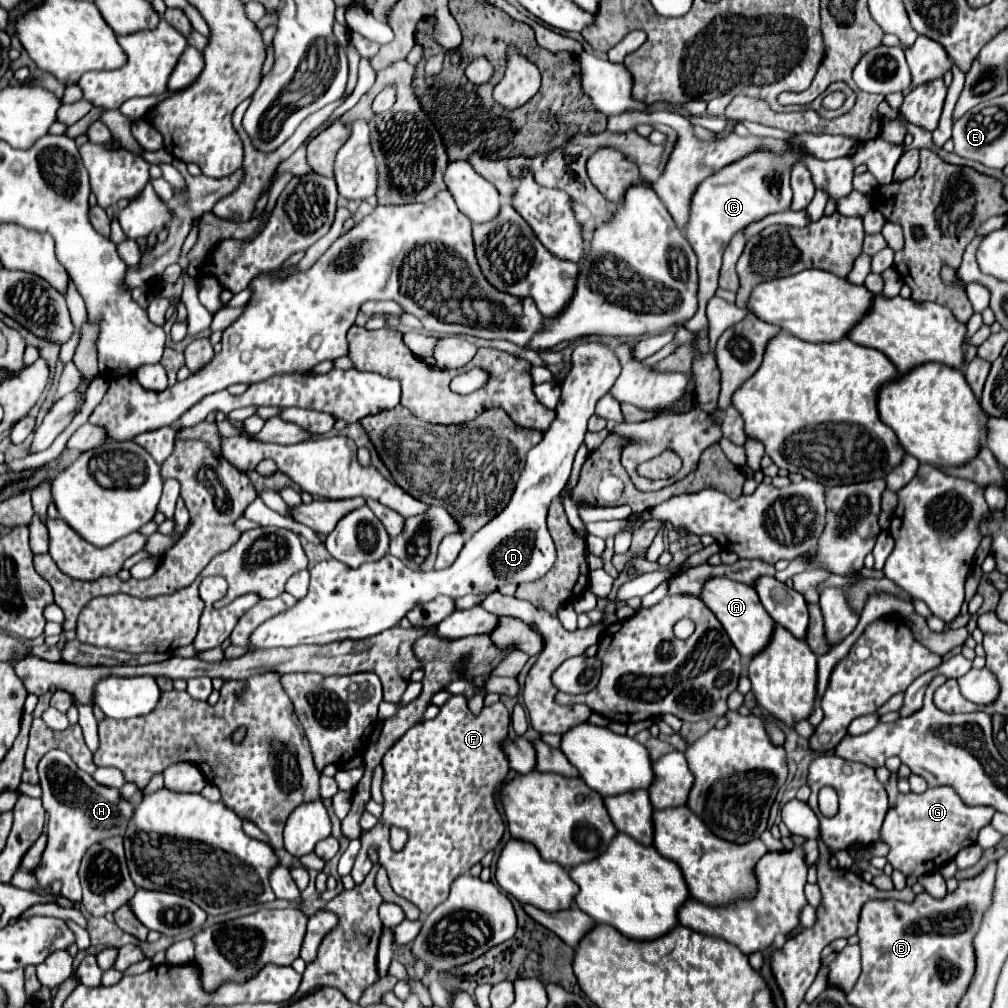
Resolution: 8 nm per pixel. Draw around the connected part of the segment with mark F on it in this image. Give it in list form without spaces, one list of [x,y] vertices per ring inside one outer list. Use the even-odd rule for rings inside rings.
[[[463,694],[451,696],[433,720],[419,722],[409,728],[381,760],[383,766],[383,812],[377,824],[371,830],[363,830],[361,850],[357,854],[353,866],[353,880],[361,884],[371,870],[371,860],[367,858],[369,846],[379,848],[379,866],[387,870],[391,888],[395,894],[413,902],[421,914],[433,912],[449,896],[449,886],[461,874],[467,874],[489,850],[493,850],[503,836],[503,818],[495,808],[495,790],[507,778],[507,756],[499,750],[501,742],[507,738],[509,728],[509,712],[503,704],[483,706],[483,710],[475,716],[467,708],[467,698]],[[403,826],[409,832],[409,842],[403,852],[393,852],[389,846],[389,828]]]

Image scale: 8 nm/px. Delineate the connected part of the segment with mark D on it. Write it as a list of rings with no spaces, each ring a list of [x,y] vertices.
[[[583,342],[575,346],[571,372],[567,382],[561,384],[561,400],[555,410],[557,416],[545,430],[543,440],[527,452],[511,500],[465,542],[453,566],[445,570],[413,572],[393,554],[385,554],[377,562],[365,562],[359,568],[349,568],[339,560],[319,562],[309,570],[311,584],[307,596],[297,600],[293,608],[255,628],[249,636],[249,648],[269,650],[279,646],[363,640],[397,626],[411,608],[439,594],[459,598],[465,594],[495,592],[509,582],[521,584],[545,576],[555,562],[555,544],[545,524],[547,508],[569,480],[575,452],[583,444],[587,420],[593,416],[597,400],[611,390],[619,374],[621,362],[607,344]]]

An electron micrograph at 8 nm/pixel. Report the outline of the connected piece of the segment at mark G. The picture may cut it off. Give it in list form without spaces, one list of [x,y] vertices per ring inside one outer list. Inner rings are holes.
[[[889,778],[889,784],[887,784],[887,794],[889,794],[889,812],[887,812],[887,816],[885,816],[883,830],[881,830],[883,840],[889,844],[887,862],[893,866],[893,870],[899,870],[899,872],[903,872],[905,876],[913,876],[913,878],[919,878],[919,876],[923,876],[923,874],[933,874],[933,872],[937,872],[937,870],[939,870],[939,868],[943,868],[947,862],[951,862],[951,860],[957,856],[957,852],[959,852],[959,850],[963,850],[963,848],[967,848],[967,846],[973,846],[973,844],[977,842],[977,834],[979,834],[979,830],[981,830],[983,826],[991,824],[991,818],[993,818],[993,814],[995,814],[995,808],[987,808],[987,806],[963,806],[963,802],[959,802],[959,798],[957,798],[955,790],[949,790],[949,786],[929,788],[929,790],[925,790],[923,794],[913,794],[913,792],[901,794],[901,792],[897,790],[897,786],[893,786],[893,784],[891,784],[891,778]]]

